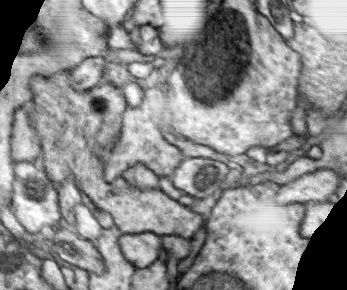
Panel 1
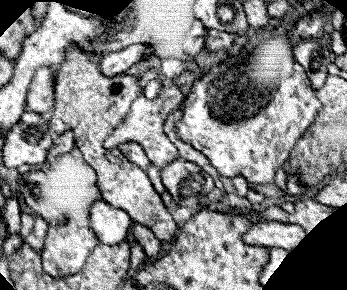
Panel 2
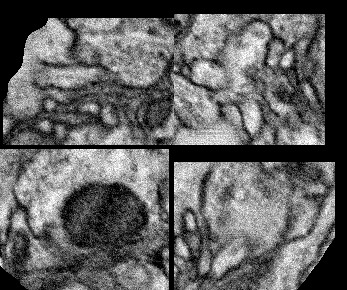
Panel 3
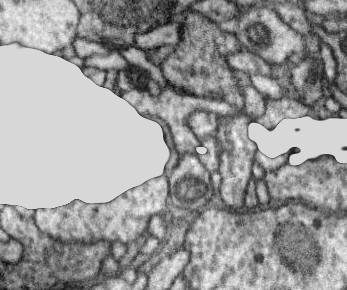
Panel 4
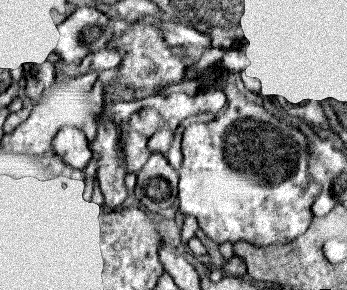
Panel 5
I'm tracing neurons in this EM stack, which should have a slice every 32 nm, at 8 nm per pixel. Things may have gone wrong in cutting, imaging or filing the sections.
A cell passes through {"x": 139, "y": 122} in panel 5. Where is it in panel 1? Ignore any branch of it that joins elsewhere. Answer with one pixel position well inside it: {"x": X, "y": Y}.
{"x": 141, "y": 177}

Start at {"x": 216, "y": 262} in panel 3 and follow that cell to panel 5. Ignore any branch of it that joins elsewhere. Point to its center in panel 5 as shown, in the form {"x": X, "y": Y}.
{"x": 173, "y": 34}

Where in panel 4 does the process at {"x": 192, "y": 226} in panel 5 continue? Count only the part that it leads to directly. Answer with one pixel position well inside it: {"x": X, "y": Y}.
{"x": 157, "y": 229}

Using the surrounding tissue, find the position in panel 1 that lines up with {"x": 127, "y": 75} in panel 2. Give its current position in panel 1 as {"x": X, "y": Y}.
{"x": 101, "y": 88}

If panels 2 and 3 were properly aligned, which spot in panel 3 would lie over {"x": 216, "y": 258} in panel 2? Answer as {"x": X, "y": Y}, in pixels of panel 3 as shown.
{"x": 127, "y": 50}

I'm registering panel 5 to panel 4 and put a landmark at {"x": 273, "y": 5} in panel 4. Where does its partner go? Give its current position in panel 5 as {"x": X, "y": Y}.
{"x": 73, "y": 5}

